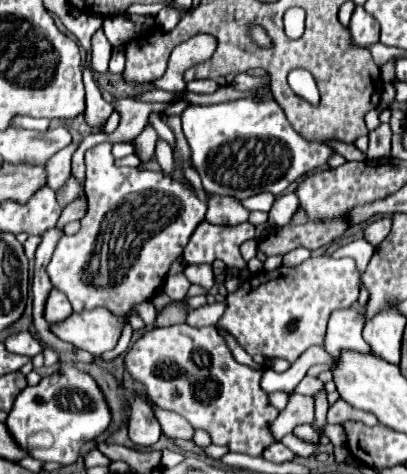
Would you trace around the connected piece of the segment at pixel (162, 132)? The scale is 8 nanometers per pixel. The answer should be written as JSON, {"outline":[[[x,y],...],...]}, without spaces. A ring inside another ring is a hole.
{"outline":[[[152,113],[150,114],[149,123],[155,128],[159,138],[167,141],[172,148],[175,146],[175,136],[172,130],[159,119],[158,114]]]}

